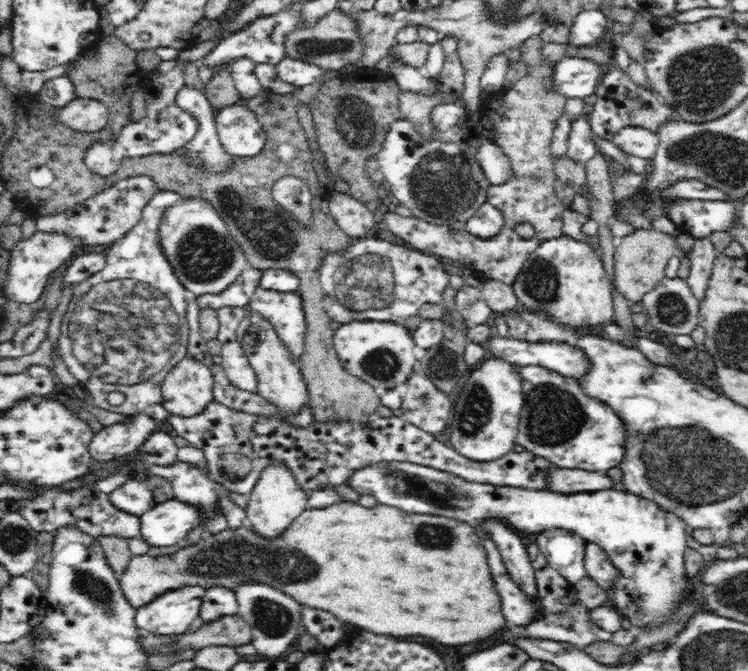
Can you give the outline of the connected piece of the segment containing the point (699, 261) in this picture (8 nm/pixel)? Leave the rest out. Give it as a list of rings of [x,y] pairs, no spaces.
[[[710,237],[697,238],[694,241],[691,251],[688,252],[690,260],[690,270],[688,279],[685,280],[687,286],[691,288],[696,299],[702,300],[710,276],[712,276],[713,262],[719,254],[714,249],[714,243]]]

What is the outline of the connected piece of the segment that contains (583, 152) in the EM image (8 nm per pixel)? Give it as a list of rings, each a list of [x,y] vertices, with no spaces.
[[[578,115],[571,122],[567,155],[572,157],[576,163],[585,164],[590,157],[600,154],[593,140],[593,134],[591,121],[586,119],[585,115]]]

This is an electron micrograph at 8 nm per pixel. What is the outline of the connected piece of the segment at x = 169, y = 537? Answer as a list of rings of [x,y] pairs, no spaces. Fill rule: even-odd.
[[[174,498],[157,504],[140,517],[140,533],[151,547],[170,547],[186,539],[186,534],[205,524],[205,514],[192,504]]]

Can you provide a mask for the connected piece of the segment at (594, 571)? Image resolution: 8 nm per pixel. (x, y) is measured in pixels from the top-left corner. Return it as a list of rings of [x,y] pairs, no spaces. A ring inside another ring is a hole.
[[[587,542],[584,565],[587,576],[594,579],[605,591],[610,592],[618,580],[618,570],[612,565],[607,553],[592,542]]]

